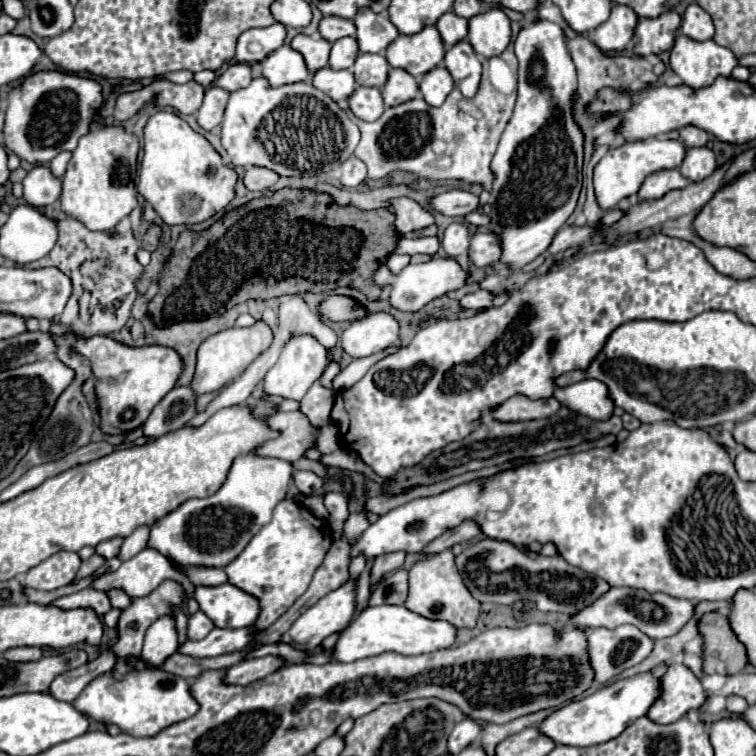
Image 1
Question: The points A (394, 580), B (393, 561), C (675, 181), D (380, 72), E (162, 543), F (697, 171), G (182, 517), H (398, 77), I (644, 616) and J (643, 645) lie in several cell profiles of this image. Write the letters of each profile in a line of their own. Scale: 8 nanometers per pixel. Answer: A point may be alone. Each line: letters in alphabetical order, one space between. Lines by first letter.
A
B
C
D
E G
F
H
I
J

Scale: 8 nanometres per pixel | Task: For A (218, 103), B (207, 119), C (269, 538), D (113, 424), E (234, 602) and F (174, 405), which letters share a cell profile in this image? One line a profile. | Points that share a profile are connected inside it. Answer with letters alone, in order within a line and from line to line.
A B
C
D
E
F

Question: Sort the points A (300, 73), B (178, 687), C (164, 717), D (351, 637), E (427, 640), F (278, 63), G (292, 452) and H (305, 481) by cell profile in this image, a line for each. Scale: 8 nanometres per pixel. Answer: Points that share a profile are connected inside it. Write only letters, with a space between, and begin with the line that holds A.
A F
B C
D E
G
H

